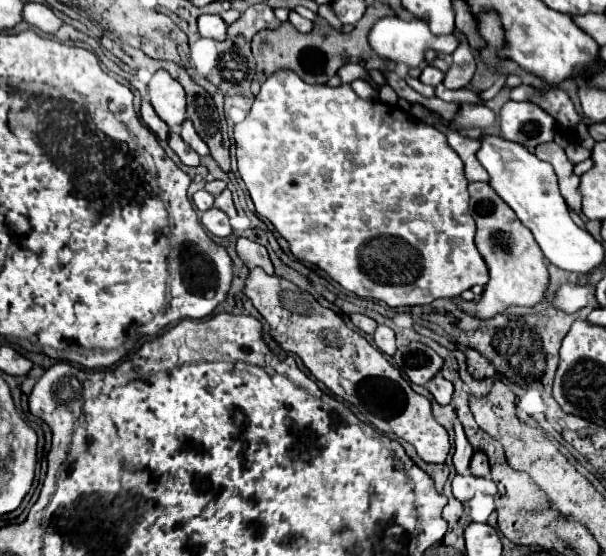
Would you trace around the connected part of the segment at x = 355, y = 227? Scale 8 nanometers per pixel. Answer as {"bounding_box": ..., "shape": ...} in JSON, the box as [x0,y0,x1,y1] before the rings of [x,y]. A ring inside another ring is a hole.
{"bounding_box":[234,69,488,307],"shape":[[[278,69],[262,83],[248,117],[234,127],[234,139],[236,139],[238,171],[244,185],[250,191],[258,215],[266,217],[276,227],[276,231],[290,243],[290,249],[298,261],[314,263],[316,267],[324,269],[346,291],[364,299],[384,301],[390,307],[400,307],[400,305],[424,305],[440,297],[454,299],[462,291],[472,289],[474,285],[482,287],[486,285],[488,265],[474,245],[476,223],[468,211],[468,181],[464,177],[464,163],[458,157],[458,153],[450,149],[450,145],[446,143],[446,135],[442,131],[422,123],[402,107],[388,105],[378,99],[370,101],[362,99],[354,93],[354,89],[350,89],[350,85],[340,87],[310,85],[304,83],[294,71]]]}

